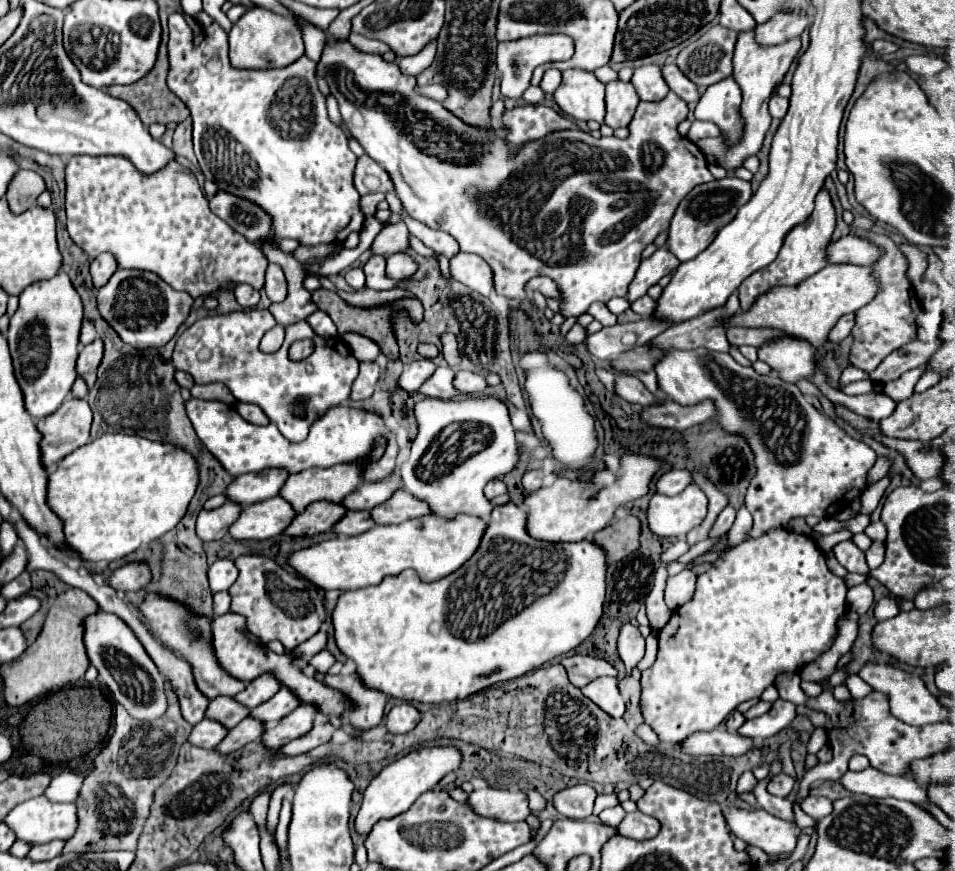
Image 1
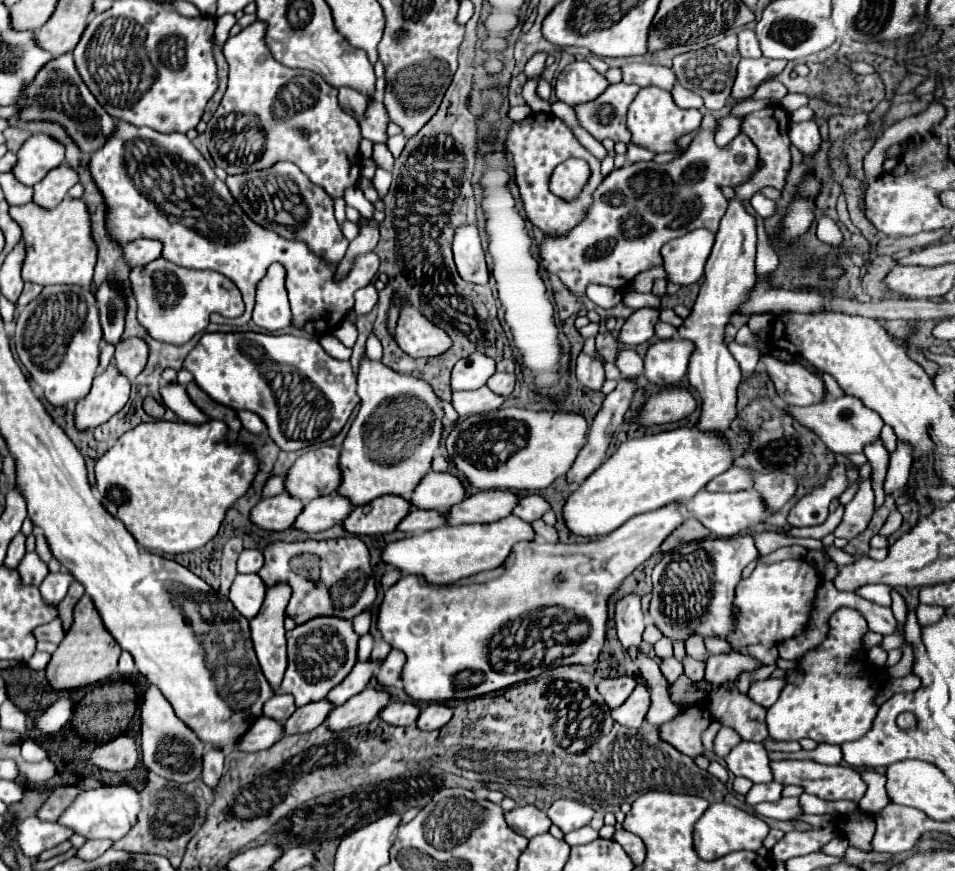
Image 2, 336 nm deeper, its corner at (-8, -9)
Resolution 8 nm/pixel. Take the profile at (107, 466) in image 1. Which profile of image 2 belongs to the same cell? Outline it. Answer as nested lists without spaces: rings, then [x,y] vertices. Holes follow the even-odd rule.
[[[152,421],[140,423],[126,431],[114,447],[110,447],[96,463],[96,491],[104,509],[124,523],[132,537],[148,551],[188,553],[204,547],[220,529],[226,509],[242,497],[256,473],[256,457],[230,437],[222,421],[208,421],[204,425]]]

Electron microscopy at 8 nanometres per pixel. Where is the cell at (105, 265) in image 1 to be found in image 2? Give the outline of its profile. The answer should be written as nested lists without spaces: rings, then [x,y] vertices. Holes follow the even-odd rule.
[[[136,239],[136,241],[132,241],[132,243],[122,247],[122,257],[124,257],[124,263],[130,269],[134,269],[138,265],[148,265],[150,261],[158,259],[160,251],[162,251],[160,241],[154,241],[154,239]]]

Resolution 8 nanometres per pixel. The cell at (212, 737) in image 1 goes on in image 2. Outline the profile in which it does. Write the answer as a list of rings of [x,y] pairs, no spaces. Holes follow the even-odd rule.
[[[258,717],[240,741],[236,741],[236,747],[240,751],[262,751],[272,747],[282,737],[282,725],[268,717]]]

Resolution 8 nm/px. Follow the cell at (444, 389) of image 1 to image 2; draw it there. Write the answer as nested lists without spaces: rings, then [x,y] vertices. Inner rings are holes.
[[[480,387],[476,391],[454,391],[452,407],[464,419],[478,413],[490,413],[504,403],[504,397],[492,393],[488,387]]]

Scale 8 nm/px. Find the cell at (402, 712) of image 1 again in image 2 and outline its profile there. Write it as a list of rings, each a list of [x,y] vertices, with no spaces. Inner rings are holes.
[[[430,703],[428,707],[422,709],[420,717],[416,719],[416,727],[422,731],[434,731],[434,729],[444,727],[450,719],[452,719],[450,707],[442,703]]]

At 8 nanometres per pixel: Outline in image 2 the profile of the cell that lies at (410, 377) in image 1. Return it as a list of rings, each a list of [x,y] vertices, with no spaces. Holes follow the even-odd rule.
[[[472,353],[454,365],[452,377],[450,377],[450,387],[452,387],[452,391],[478,389],[478,387],[486,385],[488,377],[494,373],[494,369],[496,369],[494,359],[480,355],[480,353]]]

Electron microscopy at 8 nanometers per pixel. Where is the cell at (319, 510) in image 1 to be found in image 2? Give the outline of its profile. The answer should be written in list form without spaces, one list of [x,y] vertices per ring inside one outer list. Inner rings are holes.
[[[384,495],[370,501],[370,505],[354,507],[352,513],[342,521],[342,527],[352,535],[392,533],[408,509],[410,503],[406,499]]]

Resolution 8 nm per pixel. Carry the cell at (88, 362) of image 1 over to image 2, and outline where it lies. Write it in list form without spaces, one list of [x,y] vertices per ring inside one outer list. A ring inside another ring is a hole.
[[[136,337],[124,339],[116,345],[114,359],[116,359],[116,369],[120,369],[120,373],[132,381],[146,365],[148,345]]]

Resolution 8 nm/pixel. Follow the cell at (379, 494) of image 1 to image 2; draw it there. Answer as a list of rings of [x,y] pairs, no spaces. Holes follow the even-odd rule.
[[[430,471],[420,485],[412,491],[410,499],[414,509],[448,509],[464,499],[464,487],[452,473]]]

